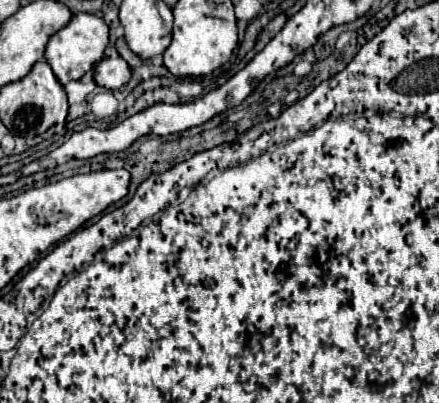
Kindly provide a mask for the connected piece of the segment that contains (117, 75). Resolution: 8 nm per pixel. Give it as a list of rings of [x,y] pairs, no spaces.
[[[105,57],[95,67],[95,83],[105,89],[119,89],[131,79],[131,69],[121,57]]]

